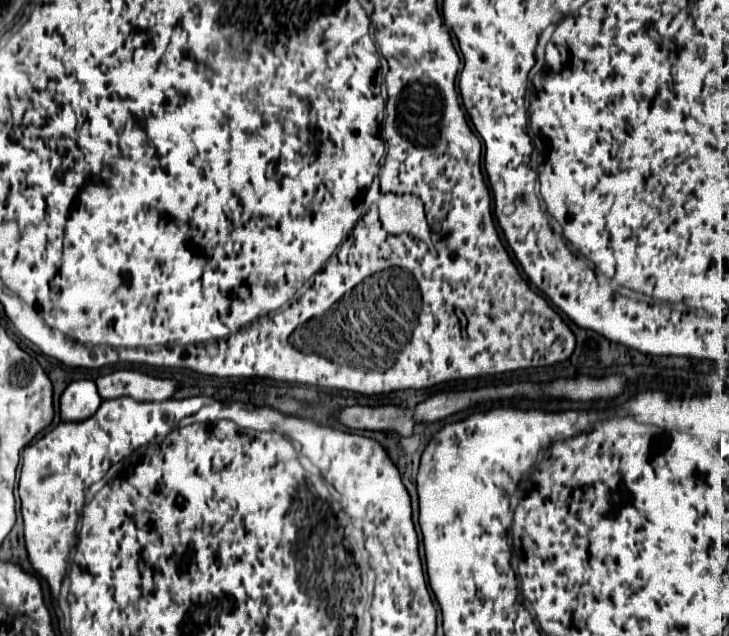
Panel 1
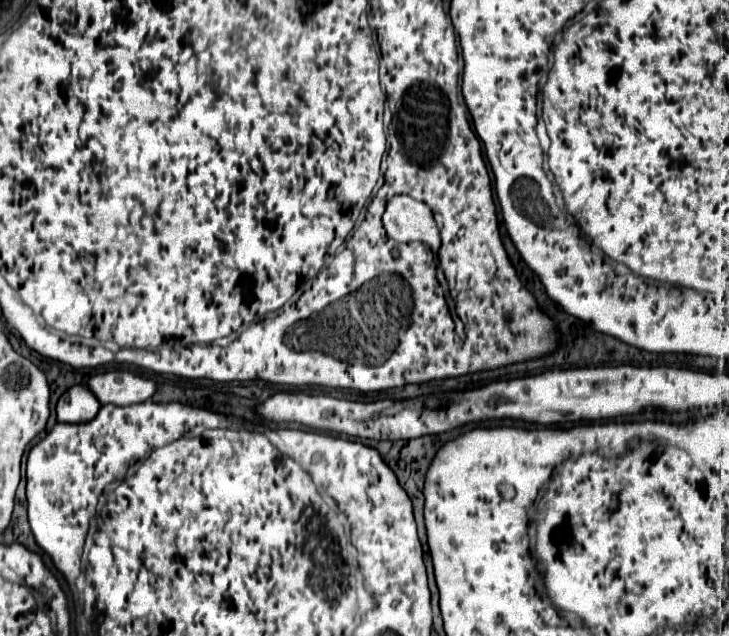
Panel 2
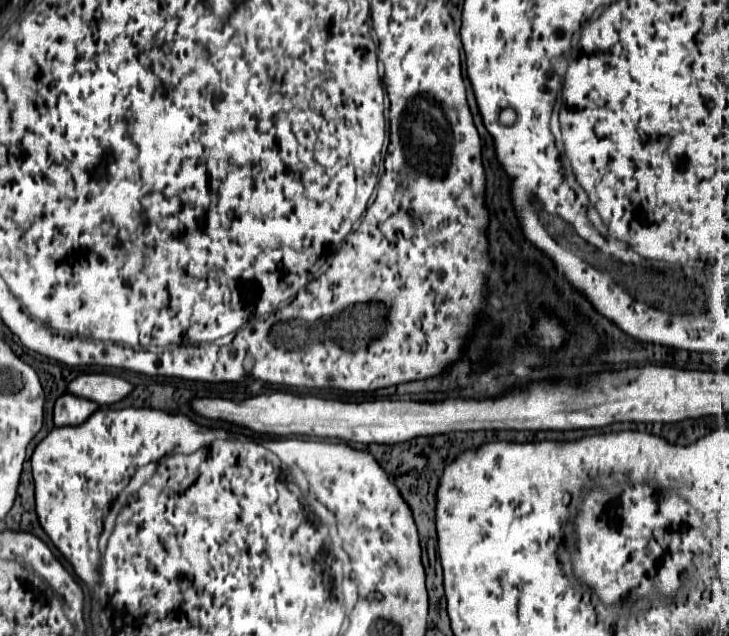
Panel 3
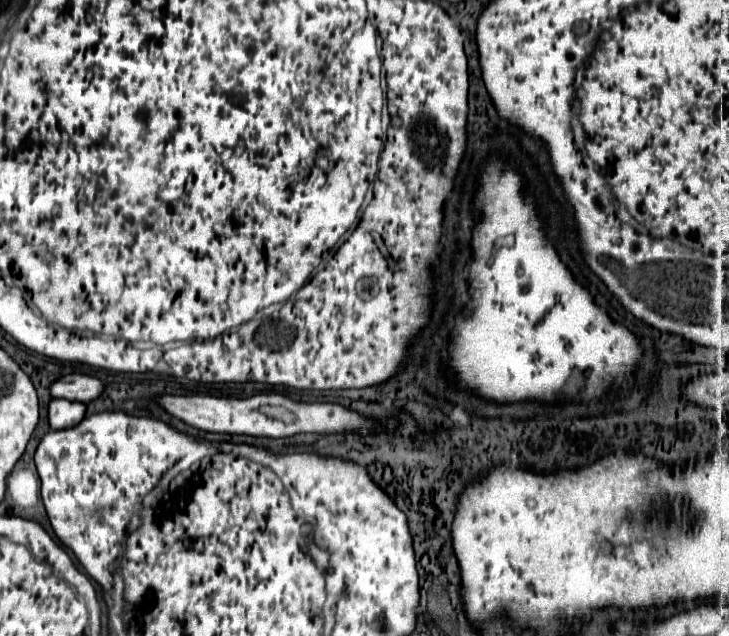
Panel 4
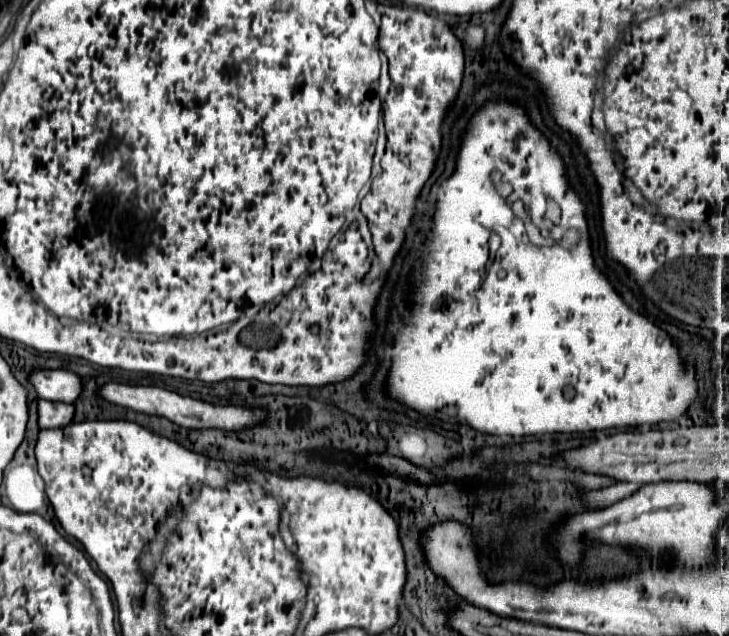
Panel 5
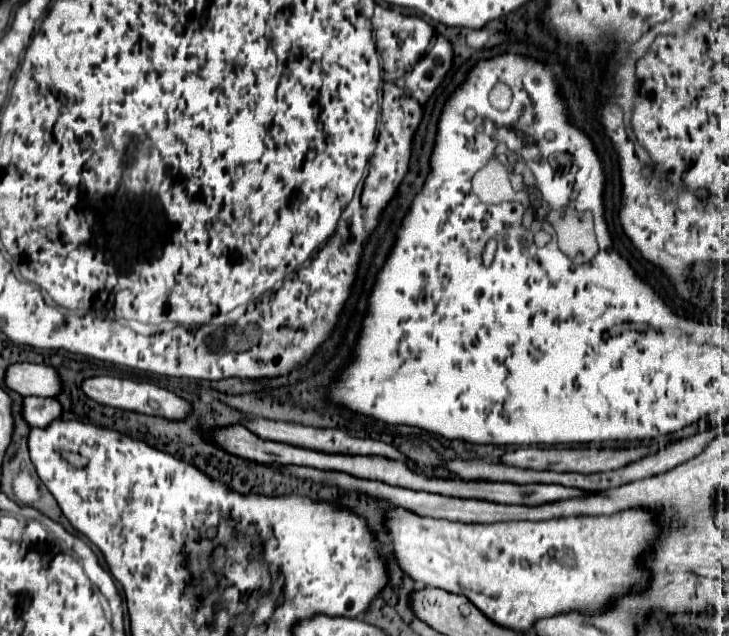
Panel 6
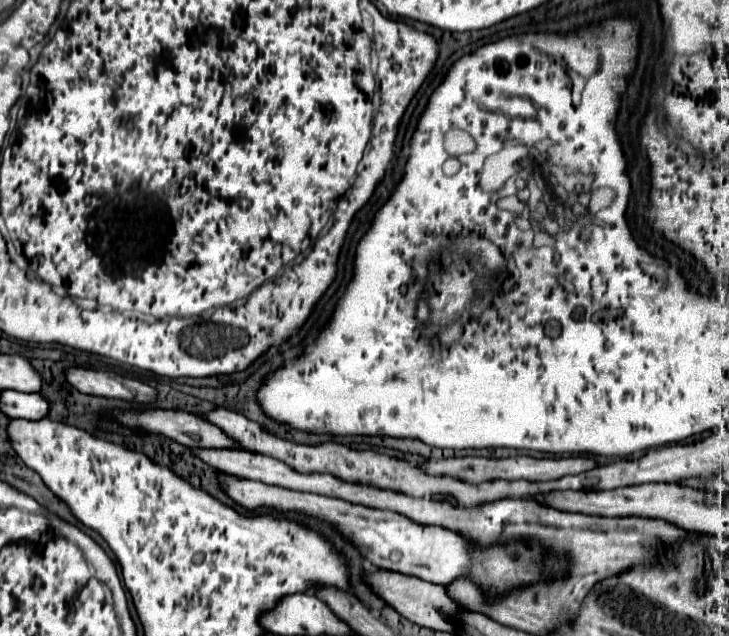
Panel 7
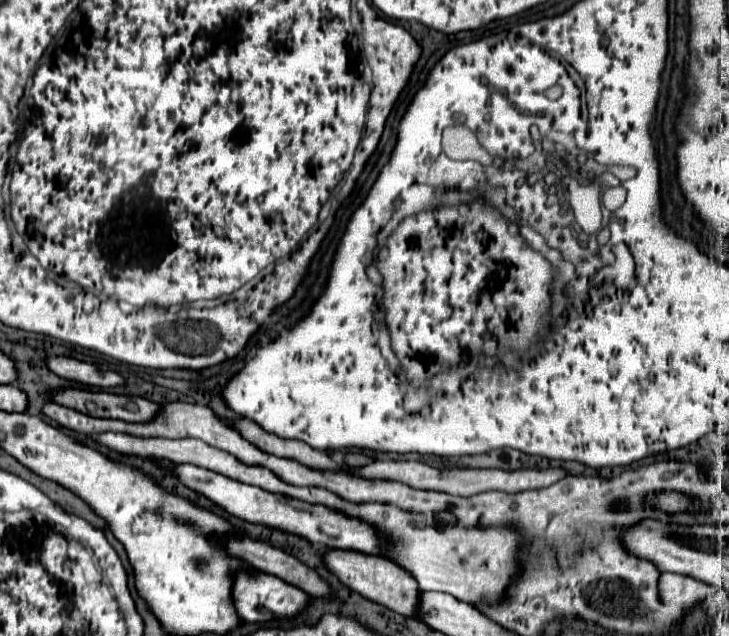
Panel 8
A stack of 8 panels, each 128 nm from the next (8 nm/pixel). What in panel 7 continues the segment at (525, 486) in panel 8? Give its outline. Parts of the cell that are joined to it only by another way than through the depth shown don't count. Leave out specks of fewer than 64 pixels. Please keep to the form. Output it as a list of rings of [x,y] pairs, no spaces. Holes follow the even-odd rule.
[[[468,456],[468,458],[442,458],[442,460],[426,460],[420,462],[420,466],[428,474],[450,474],[458,480],[480,484],[486,480],[556,480],[562,478],[564,474],[580,474],[588,472],[590,468],[596,468],[596,460],[588,456],[574,456],[574,458],[532,458],[532,456],[516,456],[516,458],[478,458],[478,456]]]

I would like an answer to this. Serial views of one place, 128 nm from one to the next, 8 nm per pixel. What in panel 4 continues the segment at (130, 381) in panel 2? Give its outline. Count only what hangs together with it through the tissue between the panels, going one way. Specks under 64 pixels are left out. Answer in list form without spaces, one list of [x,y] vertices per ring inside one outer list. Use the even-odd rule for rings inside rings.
[[[68,374],[56,380],[50,392],[52,392],[52,398],[66,398],[66,400],[76,400],[86,404],[90,400],[96,400],[102,394],[102,388],[106,388],[106,384],[94,376]]]

